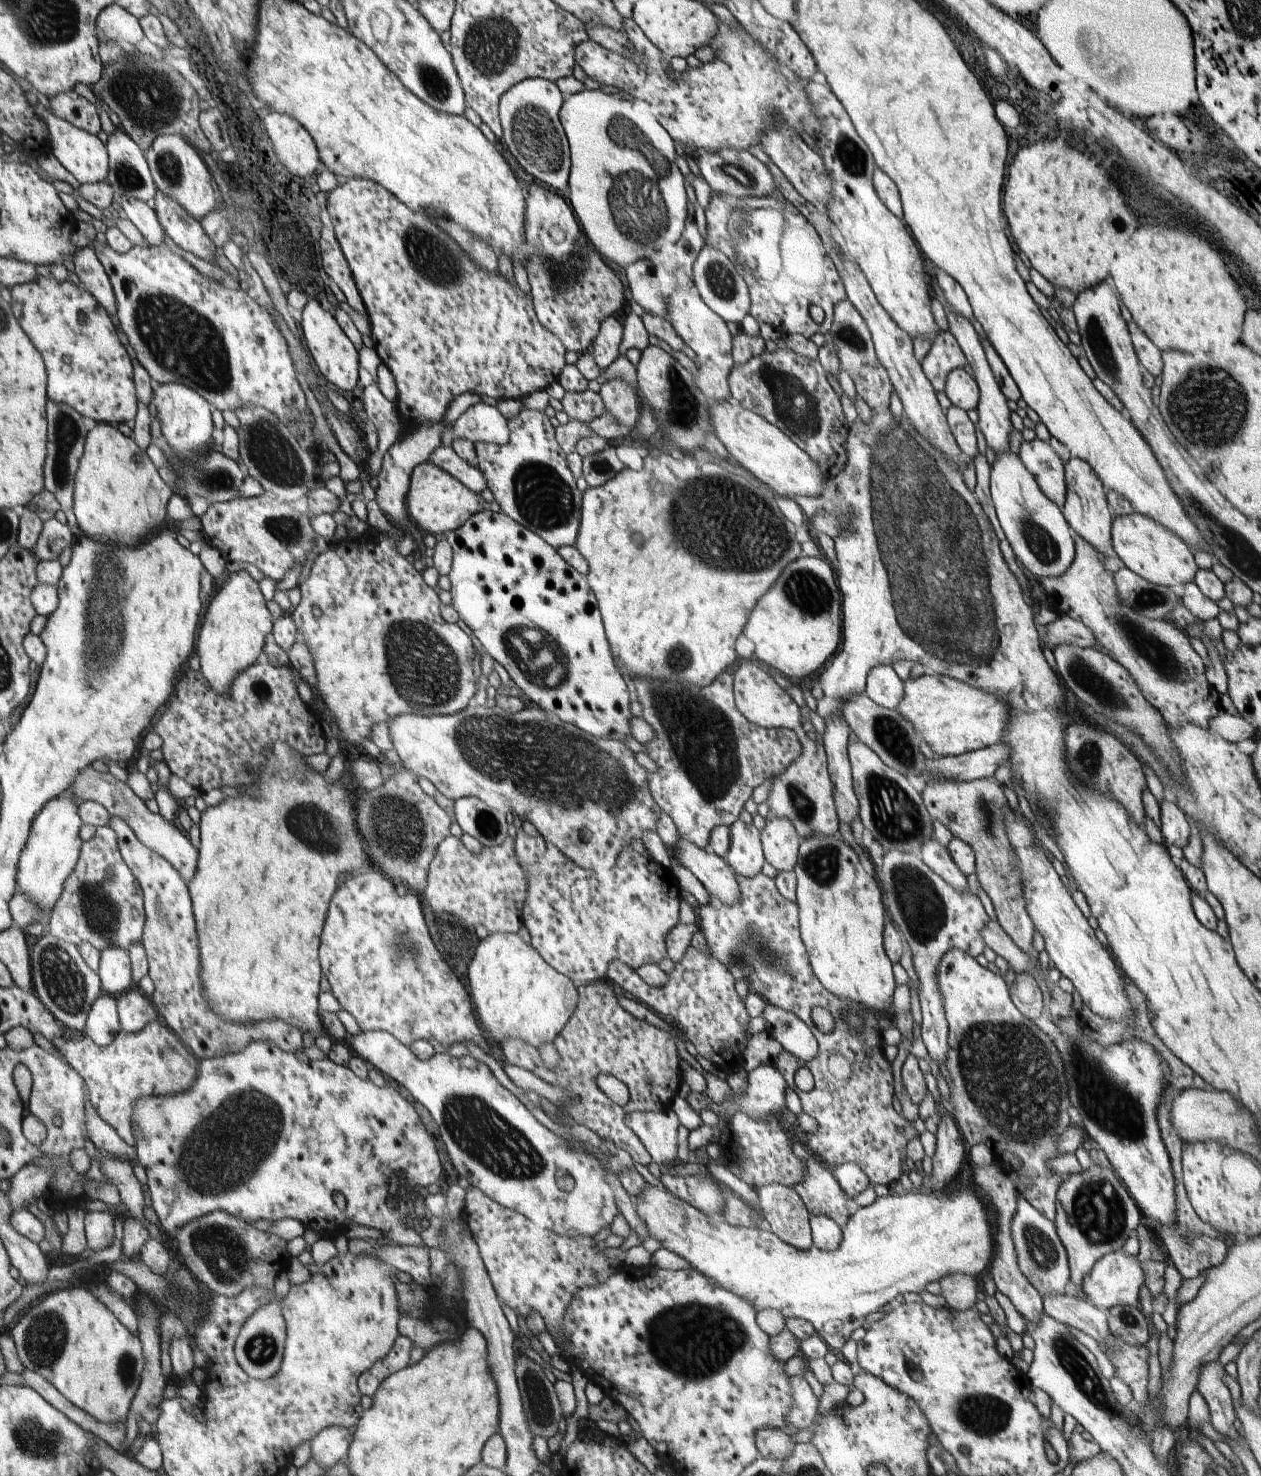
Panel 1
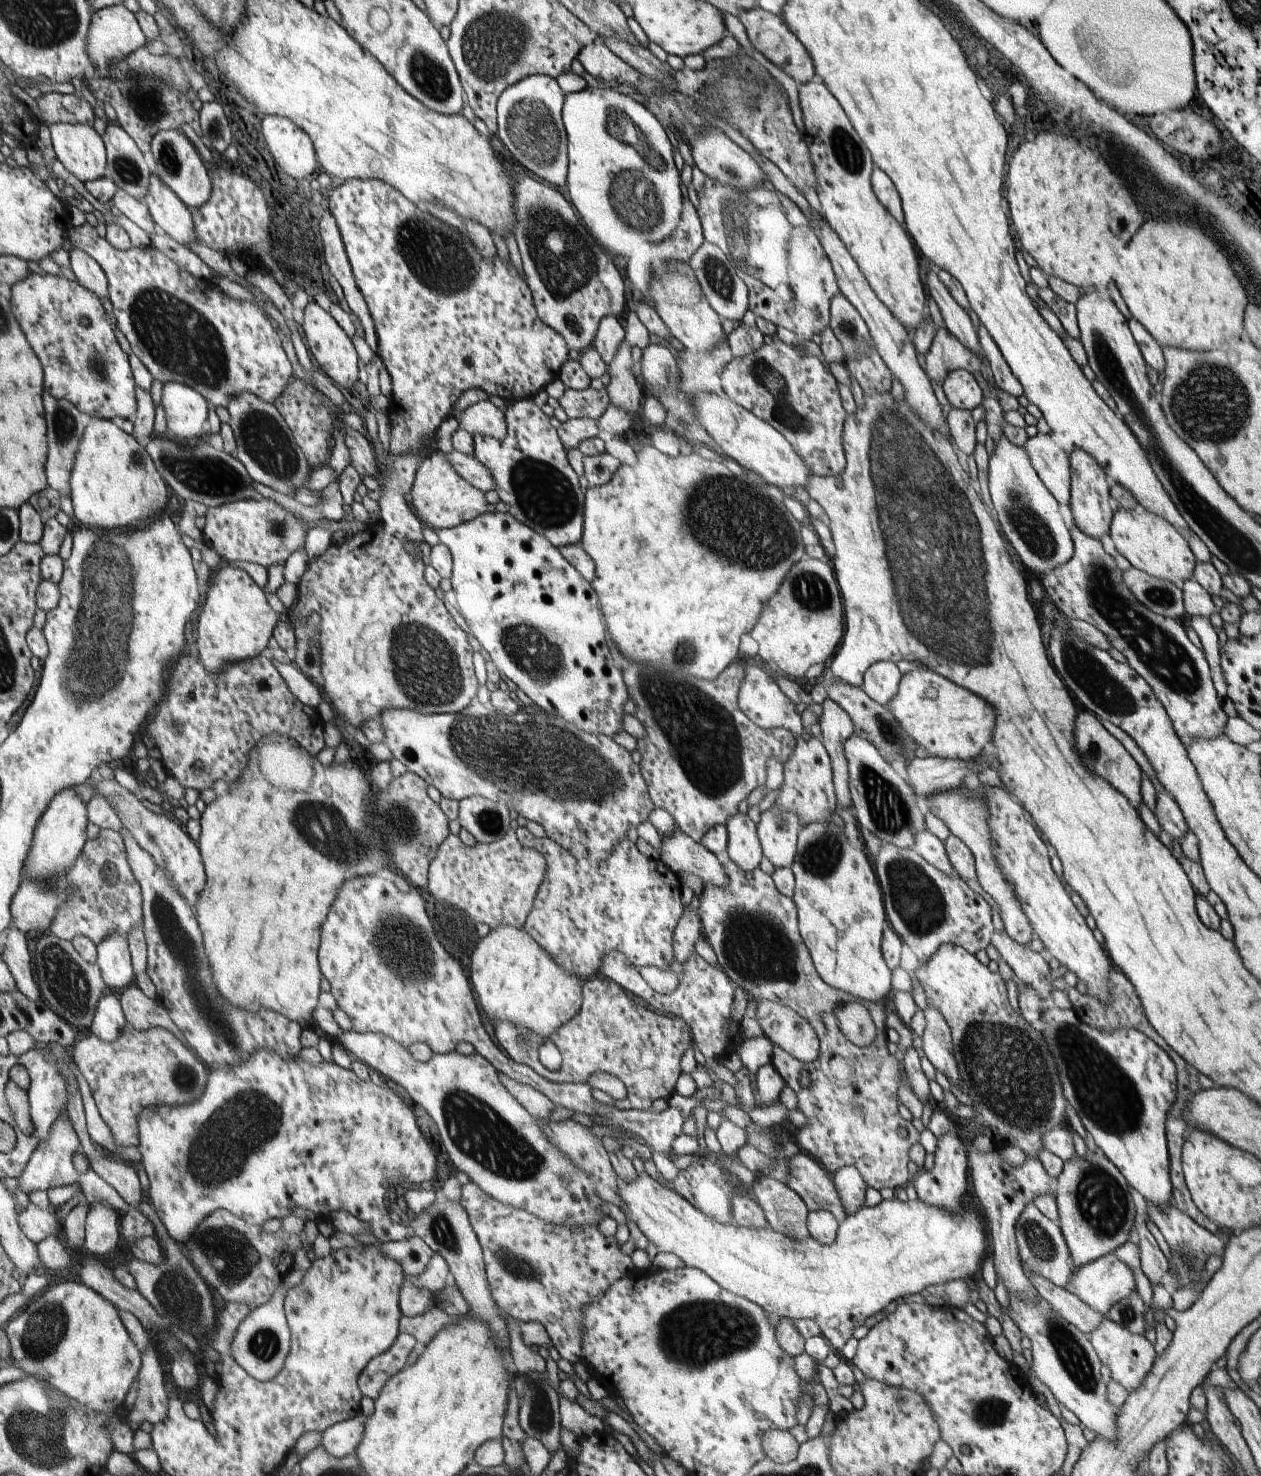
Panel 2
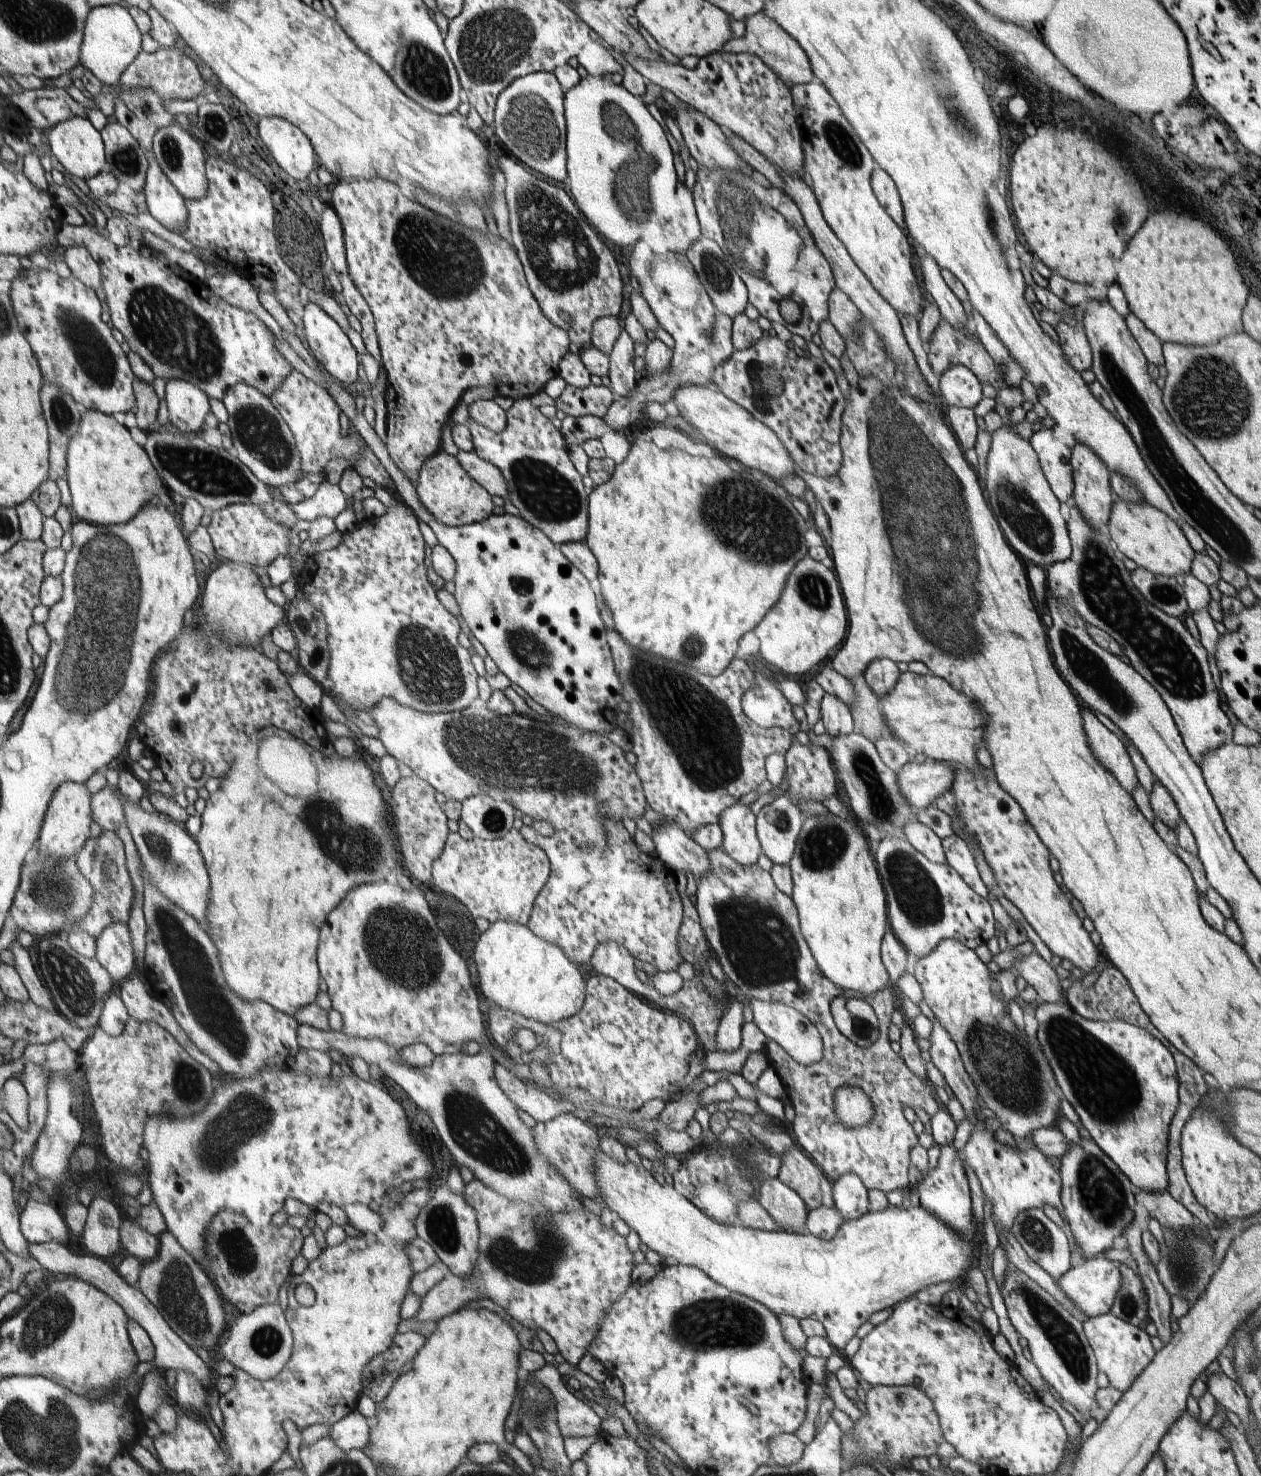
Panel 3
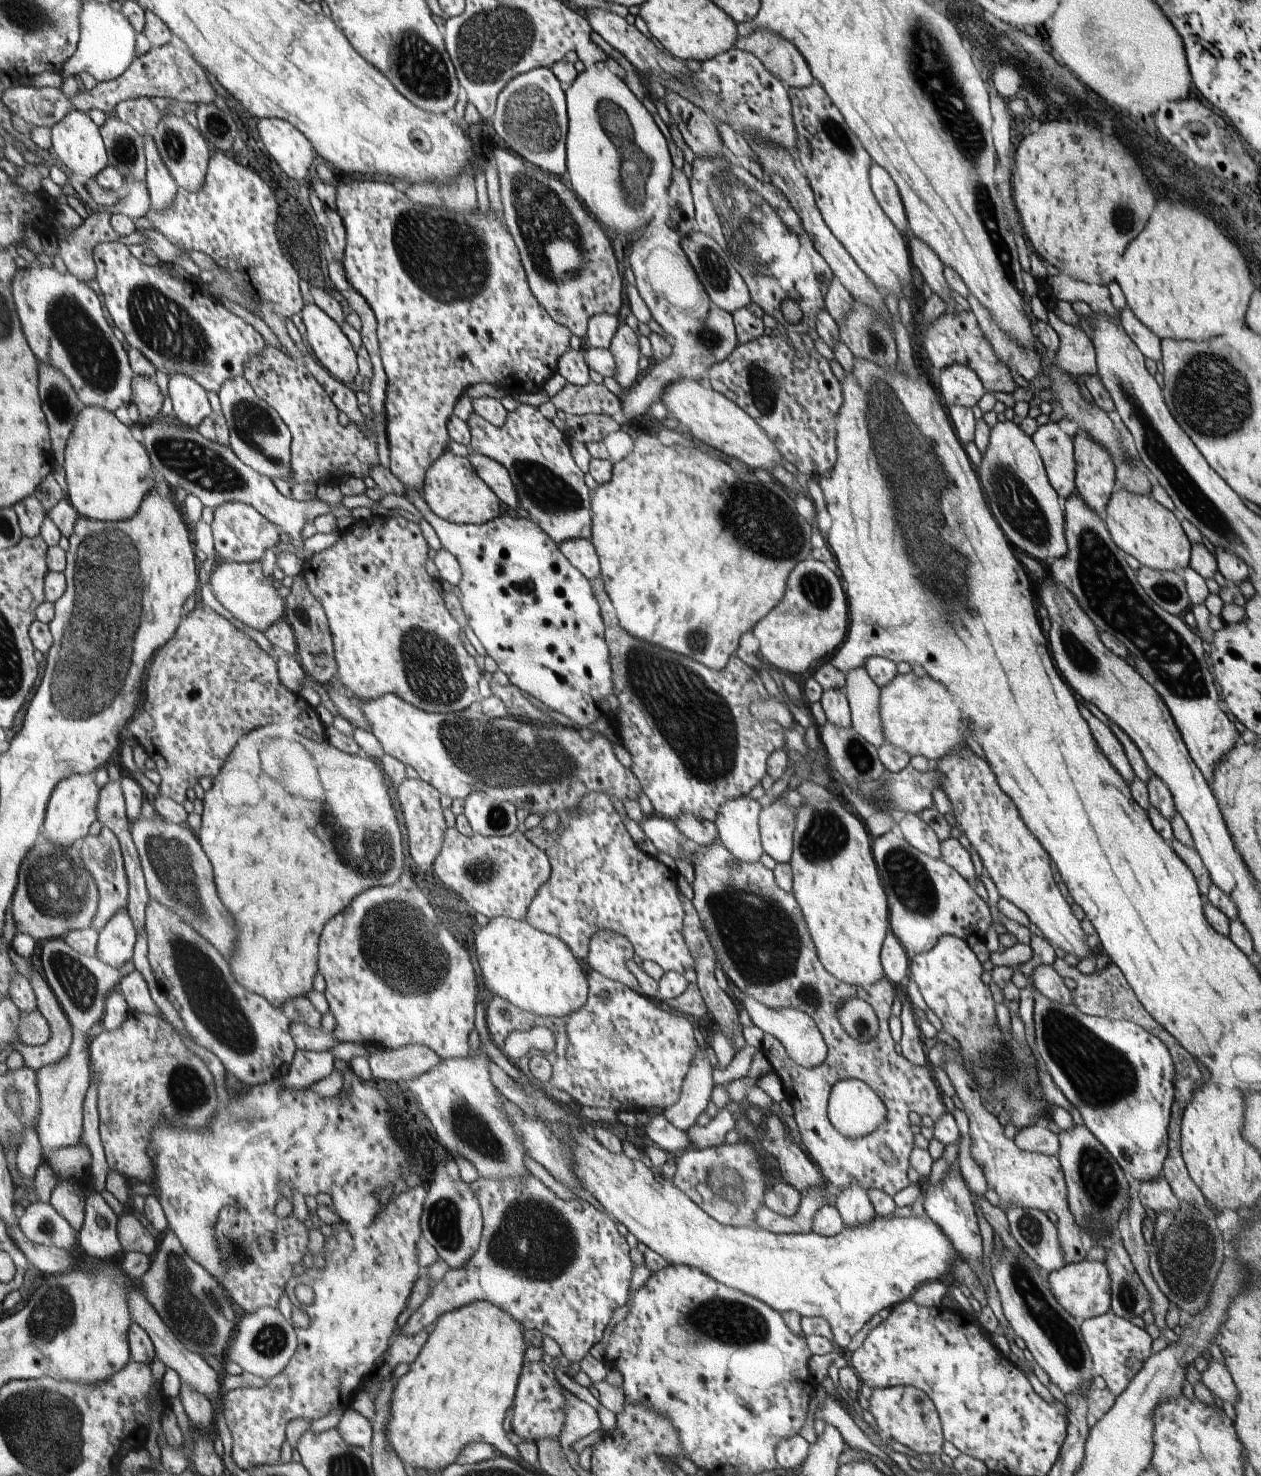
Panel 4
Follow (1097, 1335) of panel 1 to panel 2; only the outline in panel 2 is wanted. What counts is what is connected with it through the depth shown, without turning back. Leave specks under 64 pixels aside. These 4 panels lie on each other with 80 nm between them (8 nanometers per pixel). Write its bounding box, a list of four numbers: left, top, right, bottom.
[1026,1272,1104,1336]

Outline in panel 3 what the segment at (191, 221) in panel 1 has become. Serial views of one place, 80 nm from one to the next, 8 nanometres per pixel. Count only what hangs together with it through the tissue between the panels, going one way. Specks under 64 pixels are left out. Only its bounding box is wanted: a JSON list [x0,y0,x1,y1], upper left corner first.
[143,158,187,234]

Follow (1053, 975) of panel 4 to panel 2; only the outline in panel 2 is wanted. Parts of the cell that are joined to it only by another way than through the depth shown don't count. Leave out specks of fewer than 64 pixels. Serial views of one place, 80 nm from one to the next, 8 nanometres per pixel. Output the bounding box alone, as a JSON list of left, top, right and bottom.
[991,931,1054,998]

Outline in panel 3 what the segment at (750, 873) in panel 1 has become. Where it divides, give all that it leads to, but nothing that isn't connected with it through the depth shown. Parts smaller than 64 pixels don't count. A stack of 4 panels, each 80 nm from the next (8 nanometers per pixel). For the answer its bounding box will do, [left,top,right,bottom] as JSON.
[719,802,762,866]

